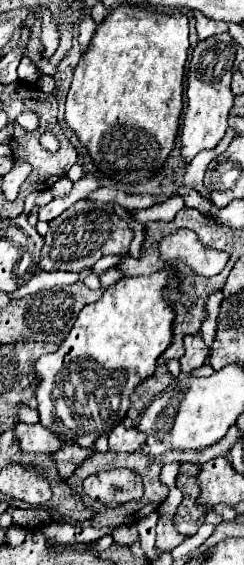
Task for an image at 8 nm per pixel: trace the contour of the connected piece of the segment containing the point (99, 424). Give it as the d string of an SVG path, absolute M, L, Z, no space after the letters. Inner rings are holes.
M158 271L150 277L124 277L118 283L110 285L96 303L86 305L78 313L70 335L62 341L58 351L52 355L42 355L36 361L34 369L38 379L36 399L38 399L40 423L46 429L52 429L52 433L56 433L60 441L64 443L76 441L76 445L92 447L100 435L110 433L110 429L114 429L126 417L126 411L130 409L130 395L148 377L152 377L156 369L156 359L166 351L172 339L174 317L172 317L170 303L164 299L164 287L166 287L168 275L170 271ZM58 397L66 397L66 401L70 401L68 407L72 413L72 429L68 429L56 415L54 403Z

